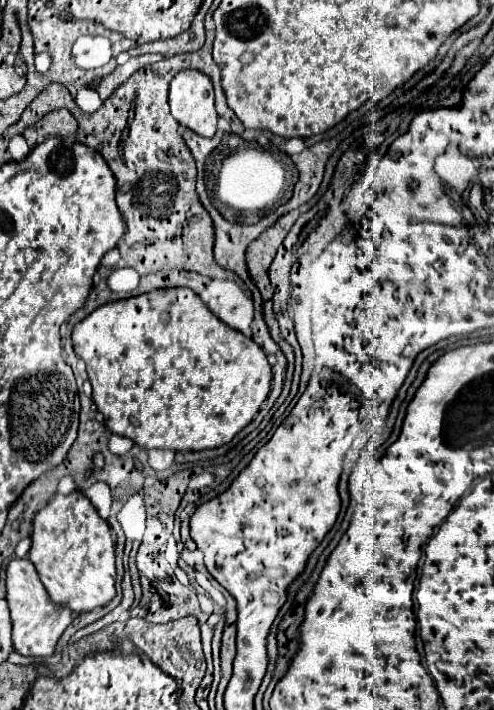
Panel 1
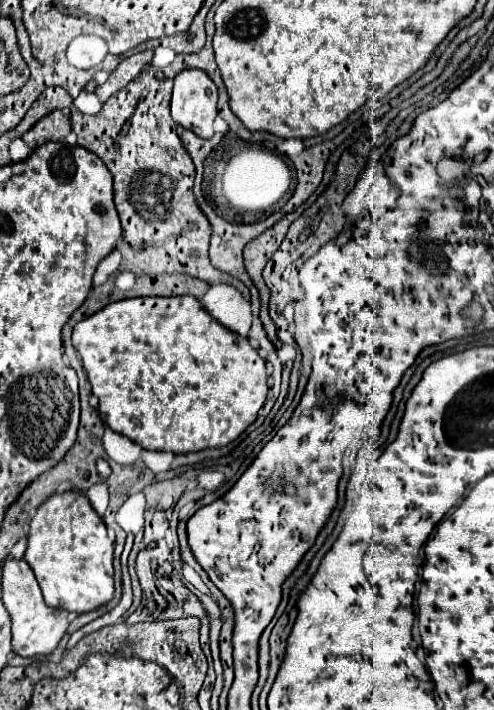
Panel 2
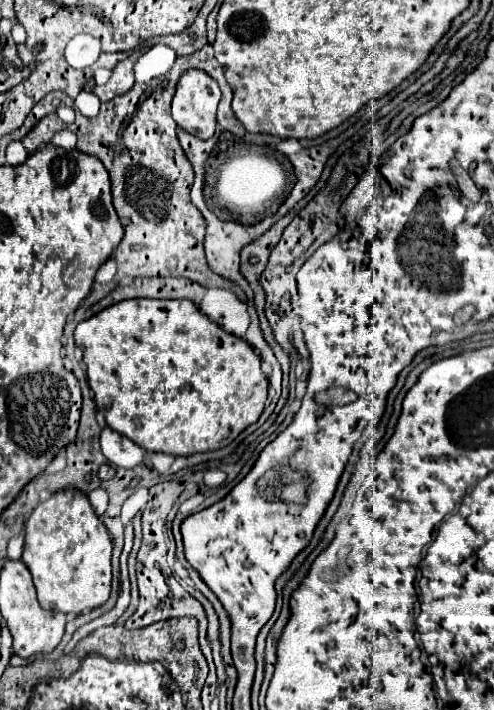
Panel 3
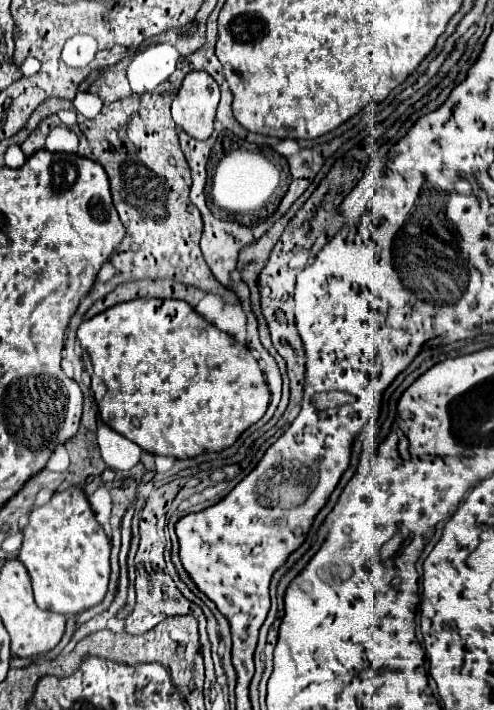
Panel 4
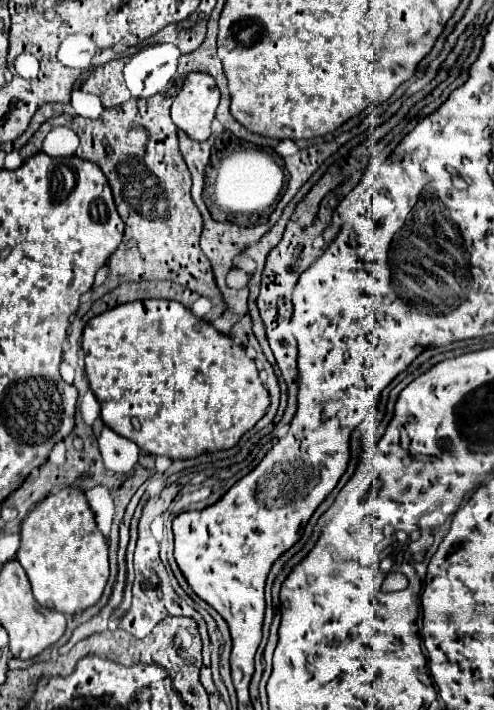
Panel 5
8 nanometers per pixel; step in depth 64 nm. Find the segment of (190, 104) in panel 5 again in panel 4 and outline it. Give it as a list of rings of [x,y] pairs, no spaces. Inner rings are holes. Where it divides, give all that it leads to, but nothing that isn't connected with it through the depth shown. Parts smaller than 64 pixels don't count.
[[[188,72],[172,102],[172,118],[188,136],[208,140],[214,130],[218,100],[220,90],[210,74]]]

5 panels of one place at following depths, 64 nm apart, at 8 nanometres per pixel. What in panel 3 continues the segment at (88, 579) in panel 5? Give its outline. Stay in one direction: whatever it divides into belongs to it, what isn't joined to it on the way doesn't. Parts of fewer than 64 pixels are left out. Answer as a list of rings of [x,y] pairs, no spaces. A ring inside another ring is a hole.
[[[66,488],[62,492],[56,492],[46,502],[40,502],[26,522],[26,544],[24,544],[22,562],[28,566],[34,578],[40,606],[46,610],[56,610],[64,614],[68,612],[82,614],[102,606],[110,598],[110,590],[112,590],[110,556],[112,556],[112,540],[108,536],[108,530],[92,510],[88,496],[76,488]]]

